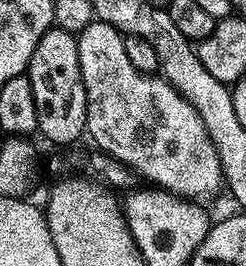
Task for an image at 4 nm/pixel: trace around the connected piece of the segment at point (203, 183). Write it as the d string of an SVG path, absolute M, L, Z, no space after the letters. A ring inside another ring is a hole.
M93 22L90 23L84 31L78 32L79 40L79 60L81 61L81 77L85 85L85 93L87 94L87 129L86 134L91 135L91 139L96 148L104 151L107 155L112 155L117 161L121 161L126 167L131 168L140 180L148 179L148 184L154 185L156 188L164 191L170 191L172 195L178 195L190 201L207 201L210 195L215 195L224 186L223 170L221 169L221 161L217 157L217 149L213 145L213 141L209 137L209 133L205 129L205 121L201 119L197 113L197 109L193 107L184 97L184 95L174 87L166 79L155 73L139 71L137 65L133 65L133 61L129 61L129 53L125 53L125 45L123 44L124 36L116 27L111 27L107 23Z

